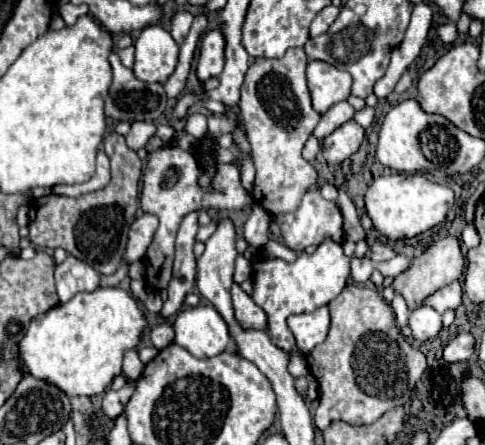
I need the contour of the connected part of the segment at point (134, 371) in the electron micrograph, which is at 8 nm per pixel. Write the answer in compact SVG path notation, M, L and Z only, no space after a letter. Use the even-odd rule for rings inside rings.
M128 350L128 352L124 354L122 374L124 374L126 378L138 380L138 378L140 378L140 374L142 374L142 370L144 370L144 364L142 364L142 360L138 358L138 352L136 352L136 350Z

